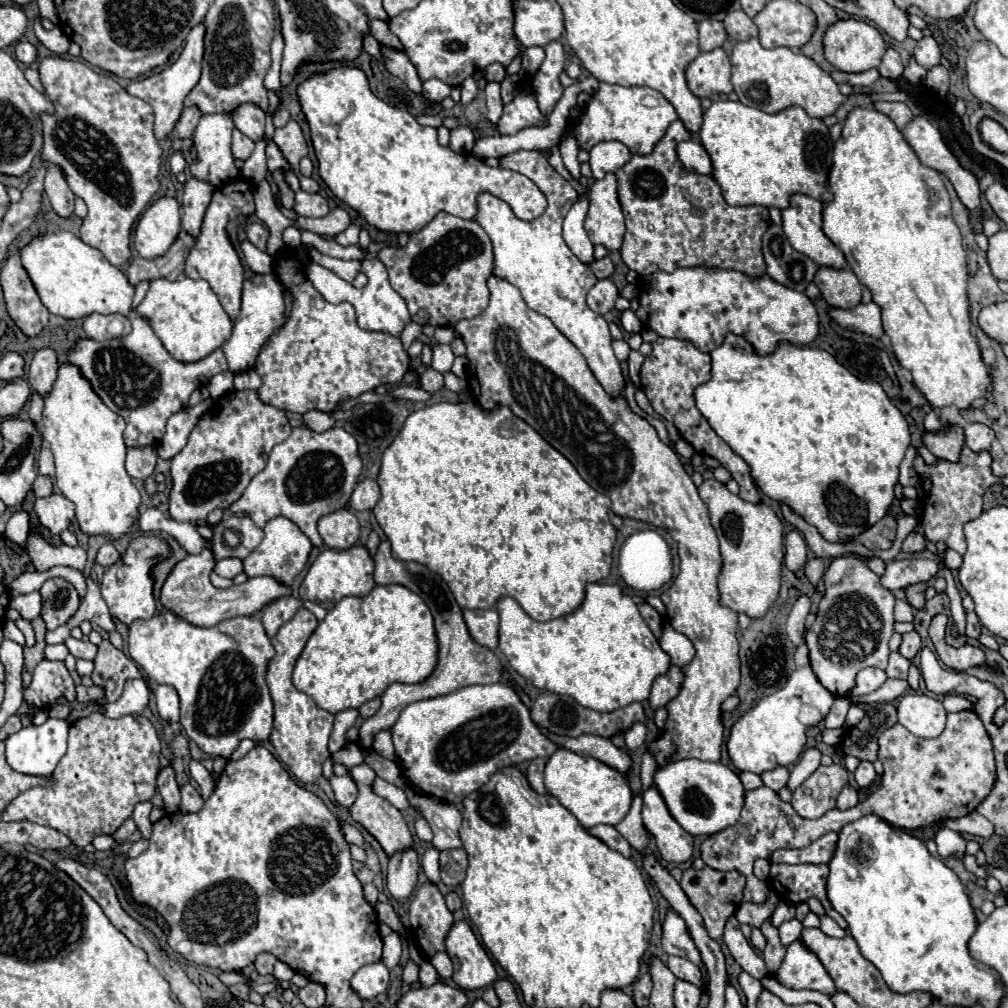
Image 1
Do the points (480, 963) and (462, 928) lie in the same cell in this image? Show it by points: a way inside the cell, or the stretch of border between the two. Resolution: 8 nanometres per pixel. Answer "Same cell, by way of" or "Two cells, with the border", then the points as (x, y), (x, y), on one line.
Same cell, by way of (467, 954)

